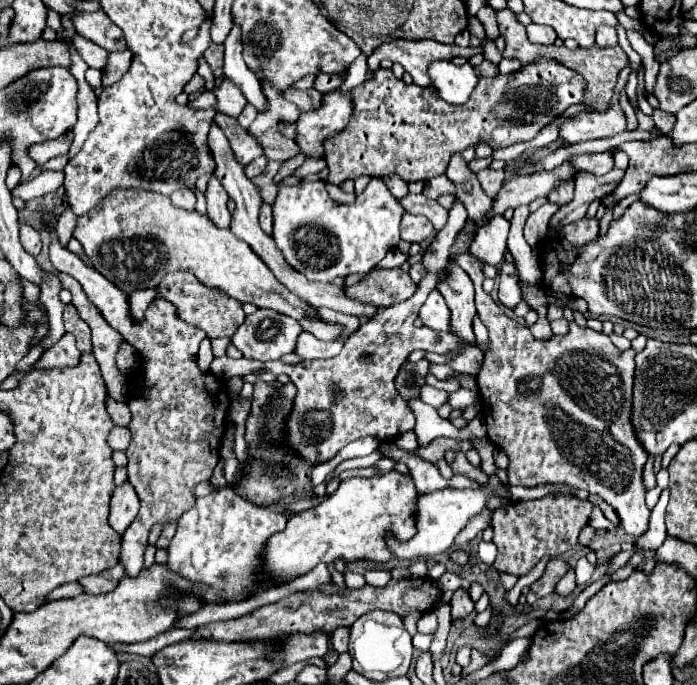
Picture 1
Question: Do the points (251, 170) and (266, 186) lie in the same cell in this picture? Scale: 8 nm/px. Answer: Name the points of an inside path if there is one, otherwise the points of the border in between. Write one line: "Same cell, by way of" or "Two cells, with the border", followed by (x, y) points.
Two cells, with the border (252, 180), (254, 177), (257, 177), (258, 175), (261, 175), (263, 172), (265, 172), (265, 170), (269, 166), (269, 160)

